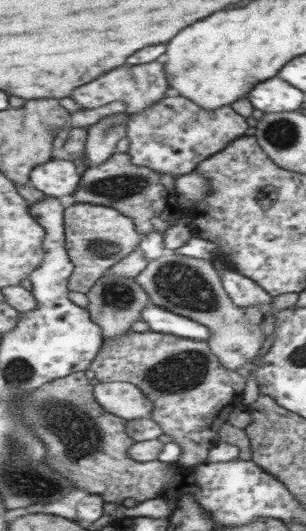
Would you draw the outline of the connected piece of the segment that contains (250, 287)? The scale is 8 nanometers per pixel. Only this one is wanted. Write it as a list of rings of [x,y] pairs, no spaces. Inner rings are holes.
[[[225,270],[219,273],[222,275],[226,292],[237,307],[245,309],[258,305],[261,308],[261,313],[263,313],[262,319],[268,315],[273,296],[267,295],[267,292],[263,291],[263,288],[259,287],[254,280],[241,275],[239,272]]]

